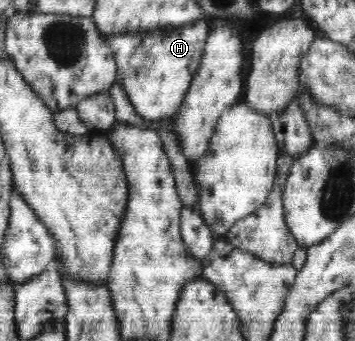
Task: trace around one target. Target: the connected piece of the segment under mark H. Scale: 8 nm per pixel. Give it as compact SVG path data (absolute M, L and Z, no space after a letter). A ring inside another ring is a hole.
M201 20L149 32L103 35L116 59L116 83L125 90L138 115L153 121L173 116L179 111L193 76L199 69L208 35L209 23ZM133 55L137 61L135 65L131 65Z

